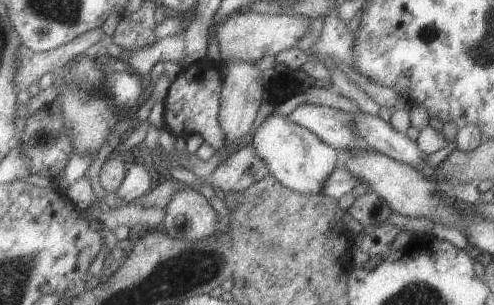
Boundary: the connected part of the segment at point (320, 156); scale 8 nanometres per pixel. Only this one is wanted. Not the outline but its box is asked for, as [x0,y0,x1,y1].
[249,99,336,195]

